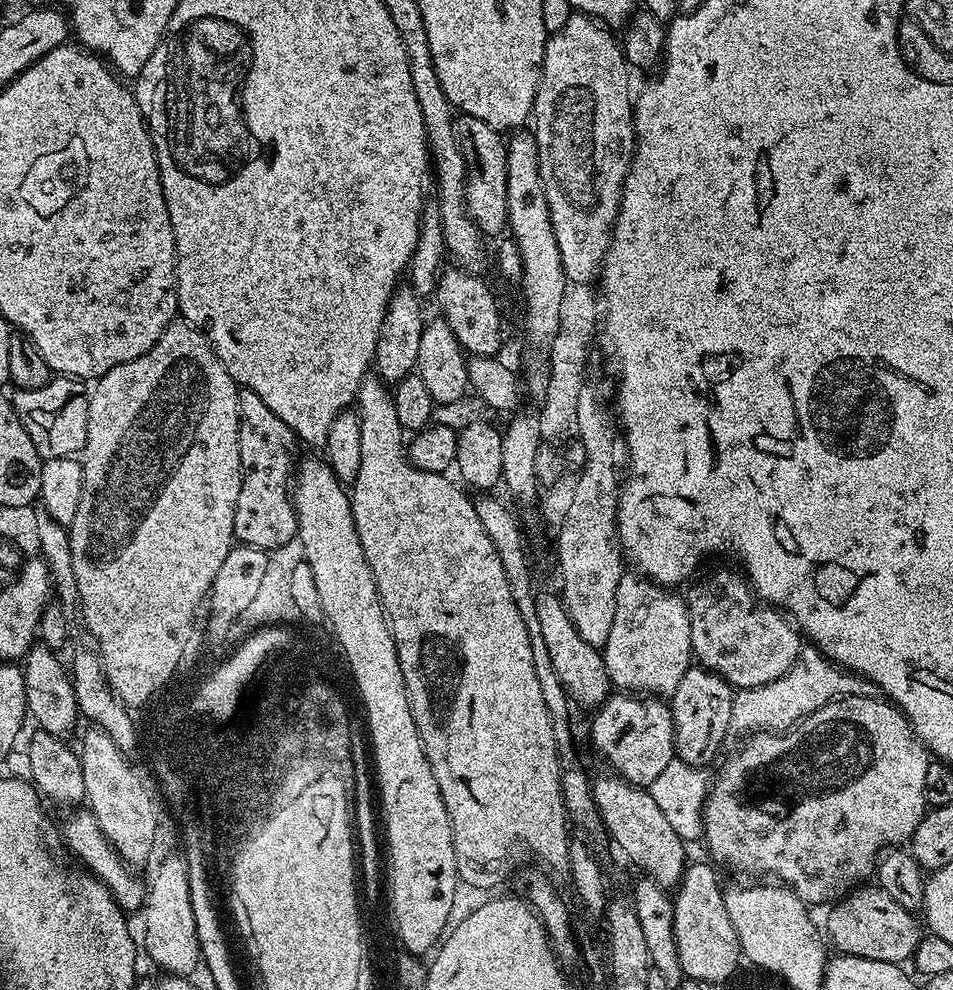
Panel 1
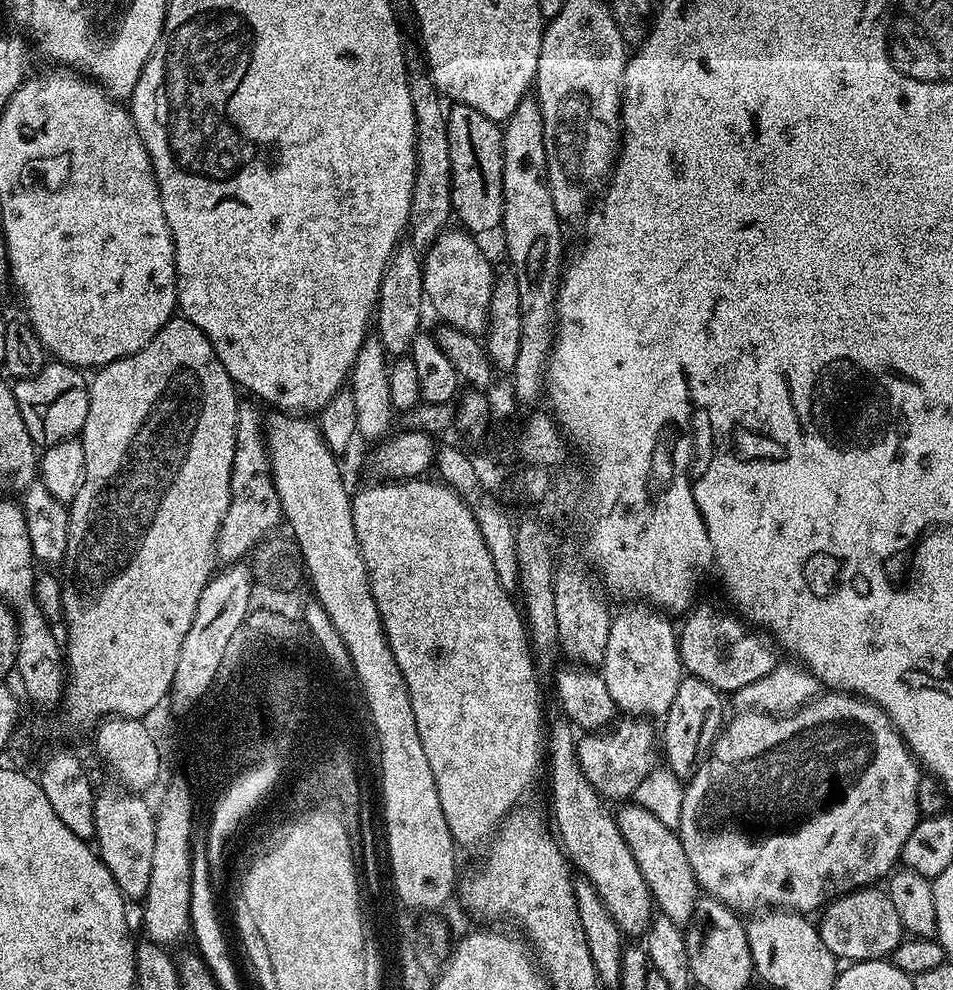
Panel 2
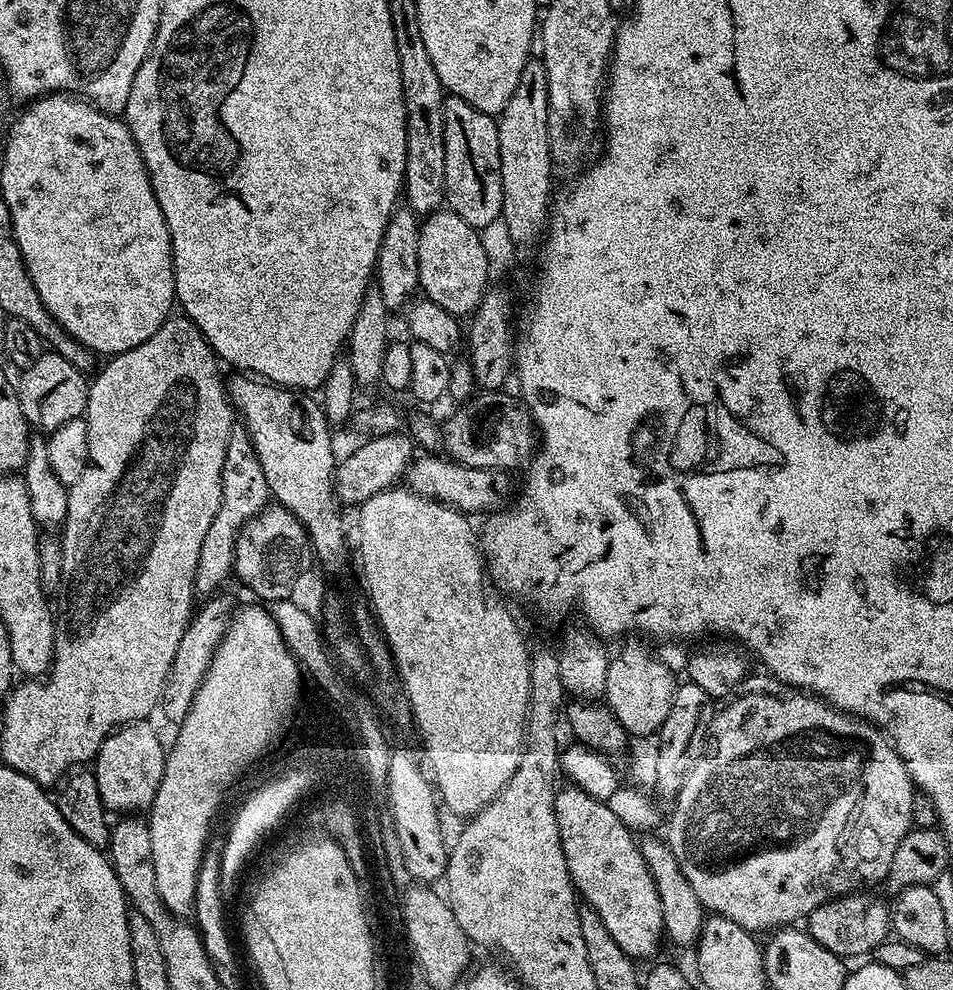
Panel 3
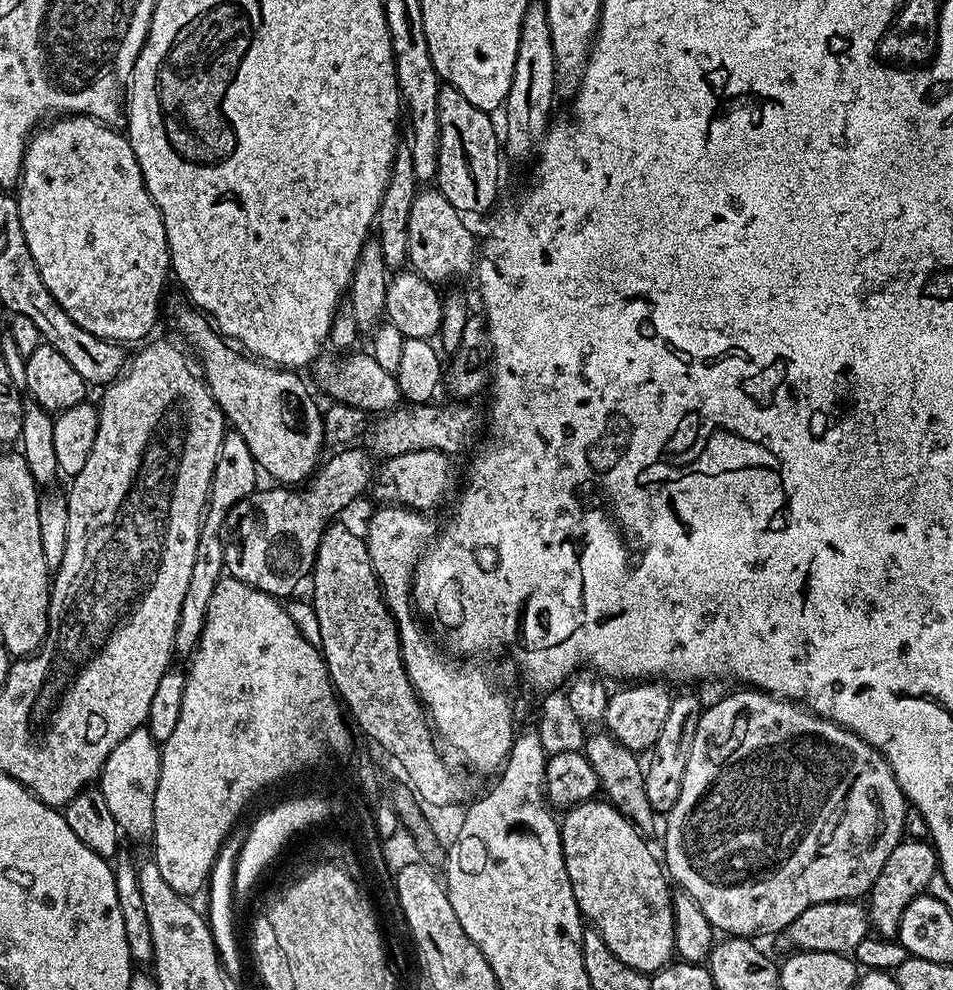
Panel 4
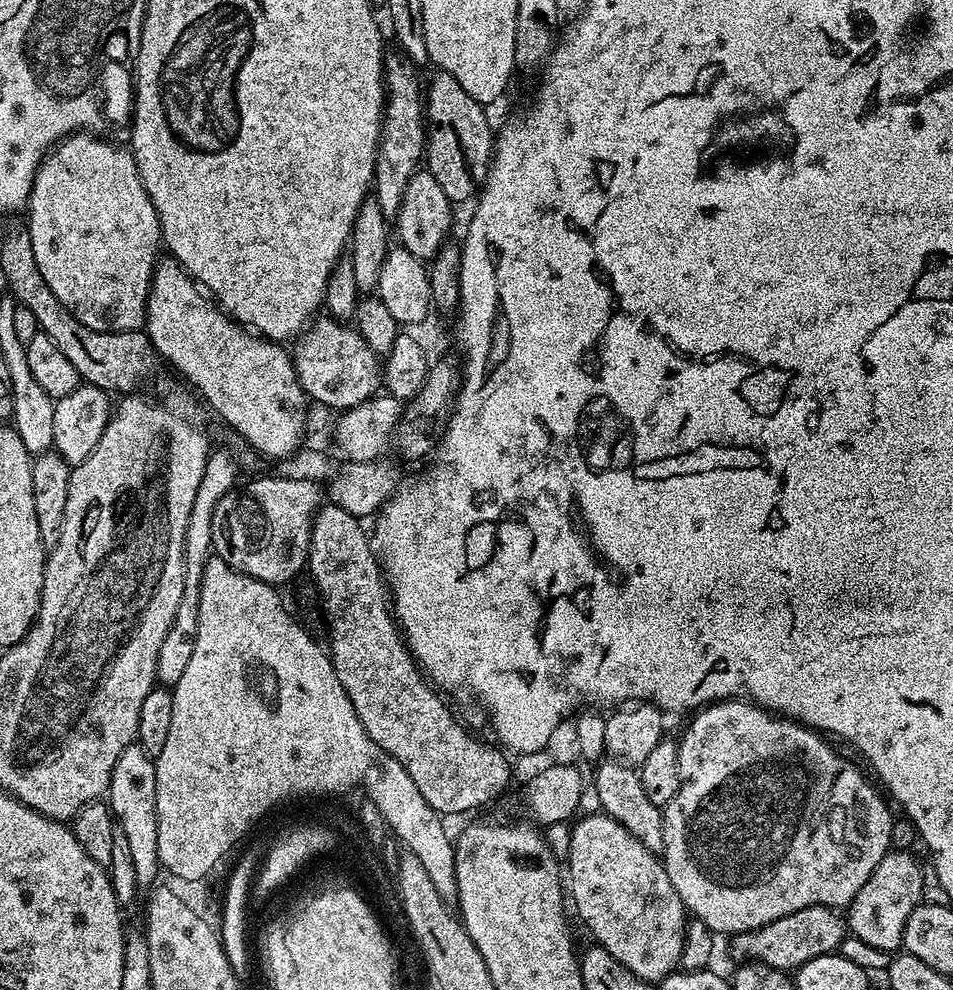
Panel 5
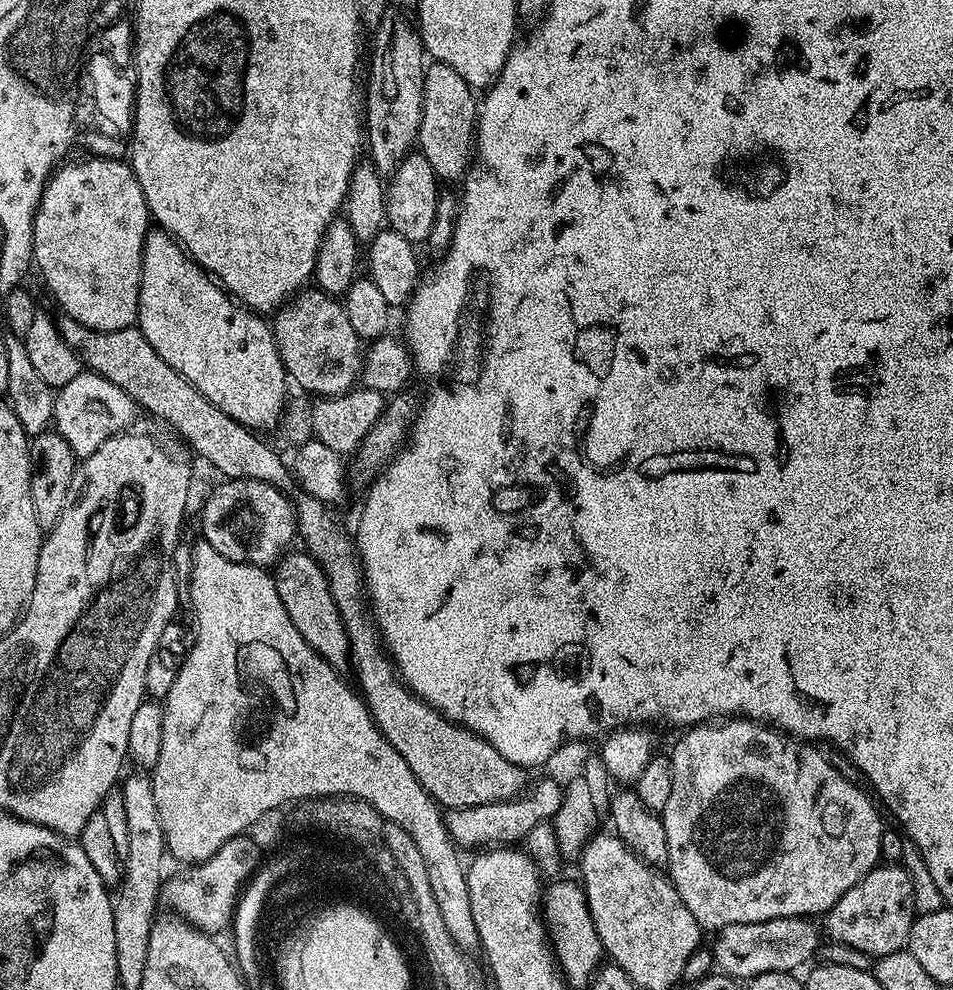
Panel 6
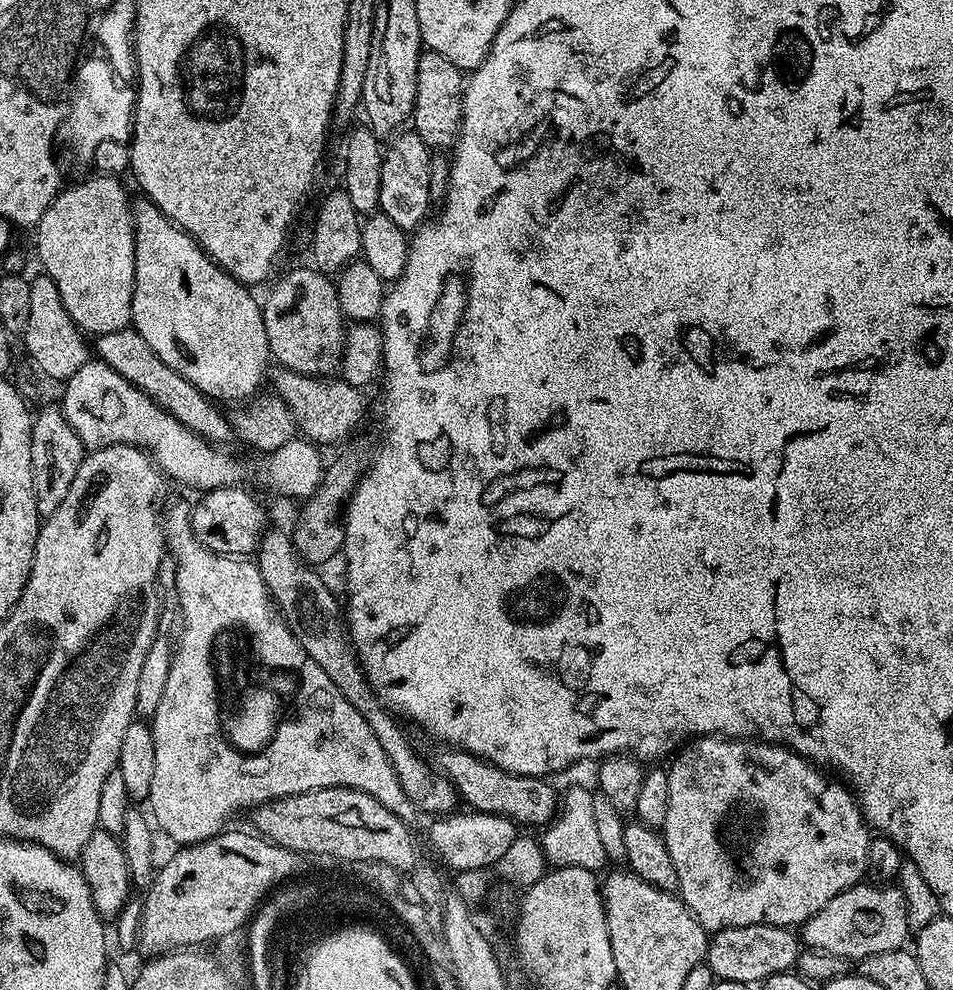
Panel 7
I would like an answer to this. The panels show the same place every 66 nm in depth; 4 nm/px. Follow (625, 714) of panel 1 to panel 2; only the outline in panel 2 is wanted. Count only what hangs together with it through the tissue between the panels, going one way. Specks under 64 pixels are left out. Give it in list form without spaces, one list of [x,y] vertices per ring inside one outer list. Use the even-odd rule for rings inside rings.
[[[620,718],[610,730],[592,730],[577,739],[576,753],[582,774],[586,774],[590,786],[594,786],[605,801],[624,802],[635,797],[638,786],[642,786],[642,778],[657,767],[658,732],[652,729],[652,724],[648,718]]]

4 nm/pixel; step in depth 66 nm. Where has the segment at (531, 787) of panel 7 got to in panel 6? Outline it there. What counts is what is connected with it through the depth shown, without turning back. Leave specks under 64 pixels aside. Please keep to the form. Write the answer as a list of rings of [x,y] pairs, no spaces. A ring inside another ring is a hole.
[[[303,492],[297,496],[294,500],[297,535],[301,541],[306,542],[304,546],[308,554],[318,561],[327,576],[331,596],[339,610],[339,616],[343,619],[343,626],[351,644],[350,666],[352,670],[356,670],[361,697],[376,728],[402,754],[402,758],[410,766],[411,772],[441,809],[486,806],[490,802],[515,800],[526,788],[526,783],[524,784],[525,769],[510,762],[510,758],[502,758],[502,754],[498,754],[498,750],[494,750],[494,746],[490,746],[490,742],[483,740],[477,732],[472,732],[469,728],[462,728],[459,724],[453,724],[452,721],[447,720],[442,713],[430,707],[417,694],[409,691],[407,685],[398,679],[395,665],[392,663],[391,657],[383,650],[379,629],[368,611],[366,594],[363,590],[363,565],[357,554],[353,537],[349,531],[347,534],[336,522],[331,514],[333,511],[324,501]]]

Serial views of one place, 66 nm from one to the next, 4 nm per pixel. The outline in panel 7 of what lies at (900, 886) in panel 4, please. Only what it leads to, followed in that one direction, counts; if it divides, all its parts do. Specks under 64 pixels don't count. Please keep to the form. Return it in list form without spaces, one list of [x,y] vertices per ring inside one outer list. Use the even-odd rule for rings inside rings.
[[[884,882],[858,883],[838,894],[838,898],[830,898],[830,902],[826,902],[818,914],[802,925],[798,935],[809,948],[845,956],[853,962],[870,954],[882,954],[882,950],[898,950],[910,940],[906,898],[899,886],[889,886]]]

